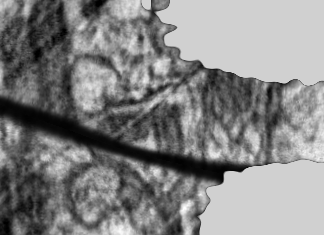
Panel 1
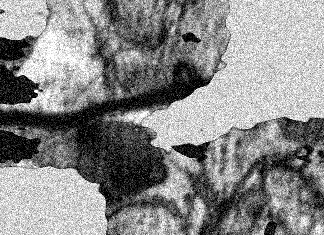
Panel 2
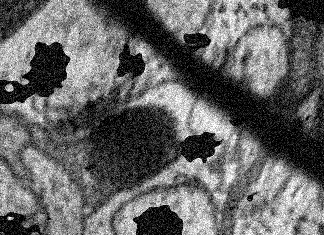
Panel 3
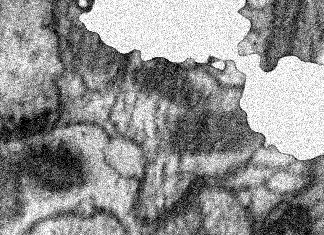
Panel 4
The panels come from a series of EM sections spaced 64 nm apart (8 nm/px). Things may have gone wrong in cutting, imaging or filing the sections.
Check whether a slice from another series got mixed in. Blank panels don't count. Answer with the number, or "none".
none

